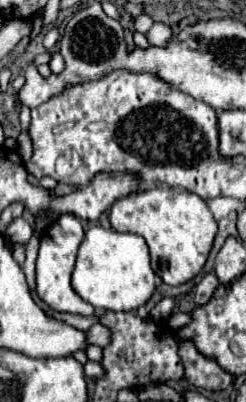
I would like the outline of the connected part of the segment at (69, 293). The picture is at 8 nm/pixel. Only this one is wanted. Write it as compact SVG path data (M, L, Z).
M61 214L41 236L39 254L37 254L37 296L57 312L71 312L91 316L95 310L89 302L85 302L73 288L71 288L71 272L75 266L77 248L83 242L83 226L73 214Z

